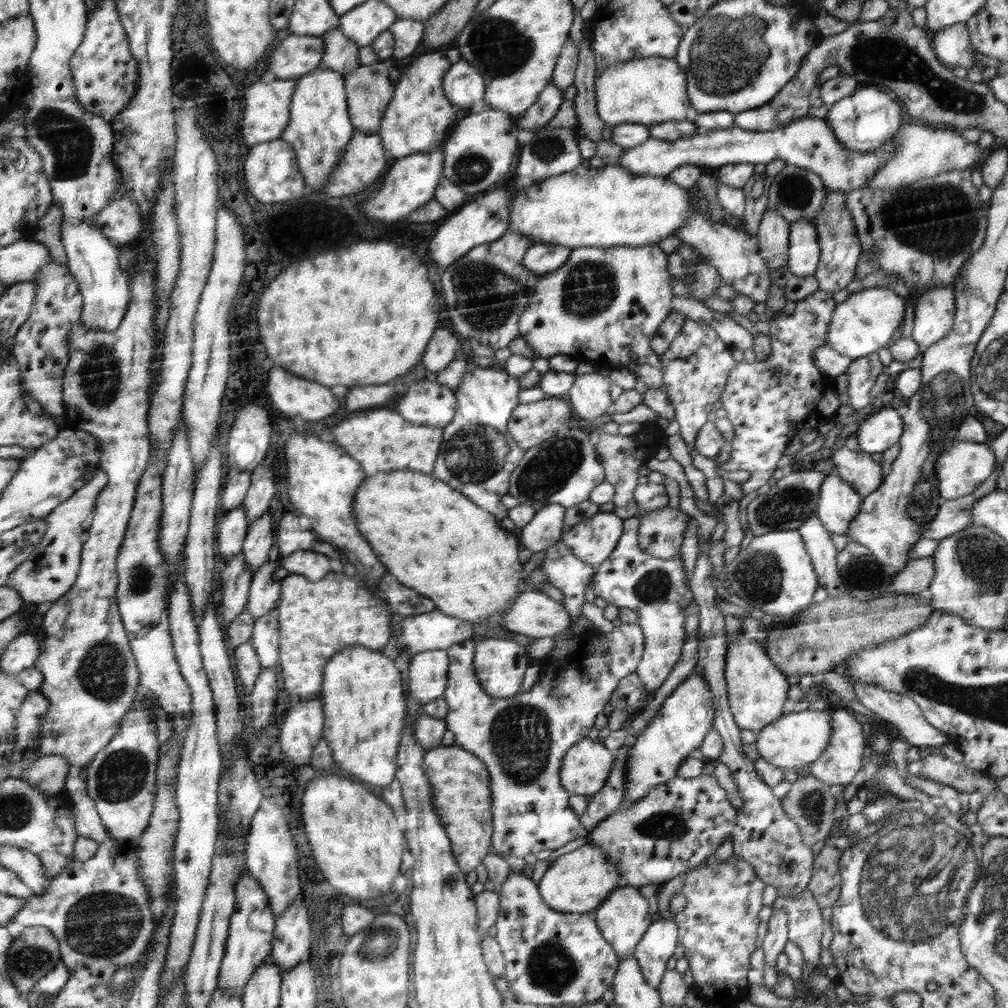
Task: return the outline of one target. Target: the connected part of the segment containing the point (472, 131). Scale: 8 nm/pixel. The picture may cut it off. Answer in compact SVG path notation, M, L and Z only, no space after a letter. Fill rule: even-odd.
M488 108L479 114L471 113L457 122L450 138L443 143L445 151L444 176L461 188L464 194L478 194L488 190L494 182L510 170L512 158L518 150L518 126L510 113Z

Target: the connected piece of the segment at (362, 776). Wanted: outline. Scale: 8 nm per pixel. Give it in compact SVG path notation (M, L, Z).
M358 645L341 651L342 654L334 655L334 662L330 662L330 666L325 666L326 690L321 690L325 710L324 738L332 749L334 761L349 776L354 776L364 784L385 787L396 780L397 752L406 717L402 674L392 659L381 651Z

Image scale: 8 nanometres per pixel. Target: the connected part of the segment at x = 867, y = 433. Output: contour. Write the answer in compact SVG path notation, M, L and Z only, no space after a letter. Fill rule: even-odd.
M882 407L863 418L854 434L859 450L870 454L883 453L896 445L905 430L901 414L897 410Z

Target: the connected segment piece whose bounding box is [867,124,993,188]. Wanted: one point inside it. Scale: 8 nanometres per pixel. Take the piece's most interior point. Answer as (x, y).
(922, 151)

